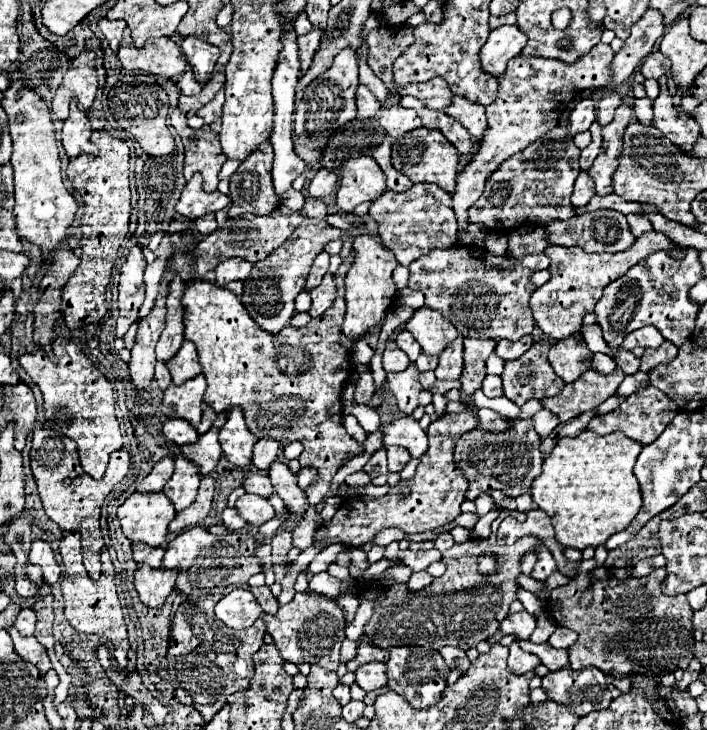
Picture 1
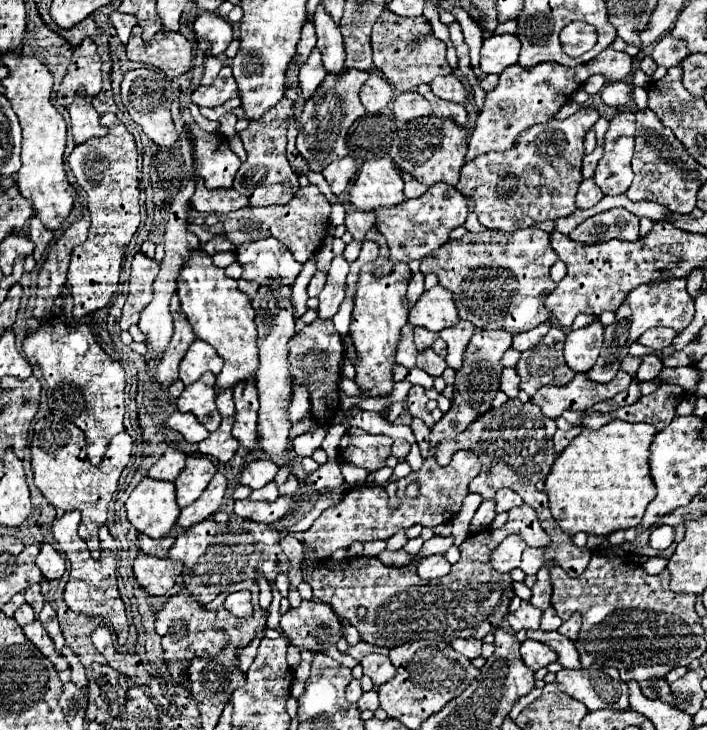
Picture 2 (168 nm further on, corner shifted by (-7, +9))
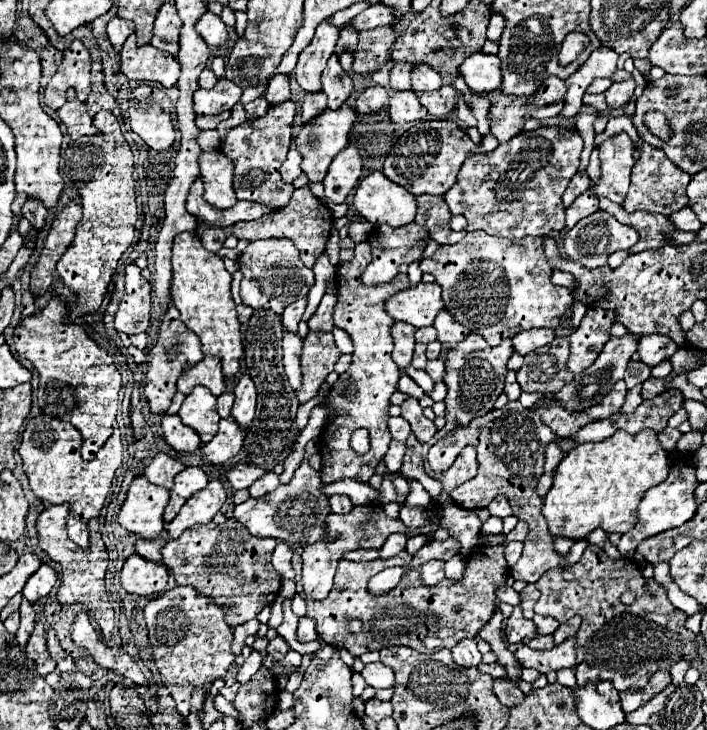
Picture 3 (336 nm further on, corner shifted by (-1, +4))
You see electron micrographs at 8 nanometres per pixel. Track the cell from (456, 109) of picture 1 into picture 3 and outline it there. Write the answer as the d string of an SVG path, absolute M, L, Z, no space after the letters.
M416 64L414 66L414 76L412 76L412 90L414 92L432 92L440 88L440 74L432 70L426 64Z

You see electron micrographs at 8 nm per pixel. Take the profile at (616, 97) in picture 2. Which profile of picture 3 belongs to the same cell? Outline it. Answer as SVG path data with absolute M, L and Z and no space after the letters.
M628 78L628 80L622 80L622 82L612 82L612 86L604 92L608 108L626 106L630 102L632 94L634 94L634 88L636 88L636 80L634 78Z

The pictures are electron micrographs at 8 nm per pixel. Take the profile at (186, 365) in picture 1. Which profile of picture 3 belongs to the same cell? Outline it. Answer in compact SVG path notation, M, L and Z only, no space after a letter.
M206 356L202 362L186 370L178 380L178 390L188 396L194 386L206 386L214 396L224 394L226 390L226 378L222 374L222 364L218 356Z

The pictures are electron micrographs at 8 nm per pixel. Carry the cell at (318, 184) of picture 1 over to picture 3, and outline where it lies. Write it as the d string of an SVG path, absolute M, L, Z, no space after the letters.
M348 146L342 152L338 152L338 156L332 160L330 170L322 182L326 198L330 202L342 204L348 198L348 194L358 186L360 176L362 176L362 156L354 146Z

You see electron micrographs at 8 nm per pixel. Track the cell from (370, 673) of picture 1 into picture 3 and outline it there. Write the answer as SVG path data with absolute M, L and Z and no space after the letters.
M382 662L366 664L360 674L366 680L366 684L372 686L372 688L394 688L394 684L396 684L392 668L384 666Z

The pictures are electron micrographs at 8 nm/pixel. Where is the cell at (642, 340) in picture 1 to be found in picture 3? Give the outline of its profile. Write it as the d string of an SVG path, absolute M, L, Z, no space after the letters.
M662 334L642 336L642 338L640 338L640 344L638 344L640 360L642 360L646 366L650 366L650 368L658 366L658 364L664 362L664 360L670 360L670 356L672 356L676 350L678 350L678 346L676 346L670 338L662 336Z

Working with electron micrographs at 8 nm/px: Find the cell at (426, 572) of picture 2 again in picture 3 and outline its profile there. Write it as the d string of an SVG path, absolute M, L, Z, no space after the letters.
M428 560L420 568L424 584L438 584L444 578L444 562L442 560Z

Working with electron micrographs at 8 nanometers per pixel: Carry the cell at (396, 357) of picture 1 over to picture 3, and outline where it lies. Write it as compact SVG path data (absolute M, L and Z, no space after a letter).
M394 322L394 326L392 326L392 340L394 340L392 358L402 370L412 362L412 352L414 352L414 344L416 344L414 332L416 332L416 328L410 324Z

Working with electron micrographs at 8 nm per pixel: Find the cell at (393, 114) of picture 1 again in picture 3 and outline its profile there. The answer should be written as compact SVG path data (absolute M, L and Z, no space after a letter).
M402 90L402 92L392 92L390 94L390 120L398 124L406 122L416 122L416 120L426 120L428 112L426 108L418 102L418 96L412 90Z

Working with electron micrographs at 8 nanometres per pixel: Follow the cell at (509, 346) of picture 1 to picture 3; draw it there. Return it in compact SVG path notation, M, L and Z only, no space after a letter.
M532 328L532 330L520 332L518 336L514 336L512 344L514 344L514 350L518 354L526 356L526 354L534 352L540 346L550 344L550 340L554 340L554 330L550 330L550 328Z

